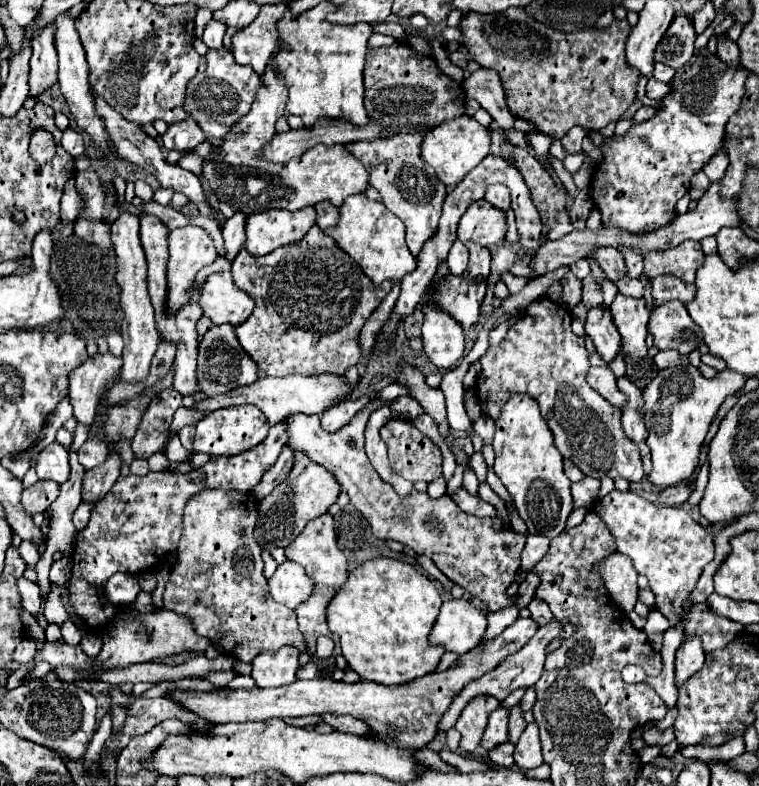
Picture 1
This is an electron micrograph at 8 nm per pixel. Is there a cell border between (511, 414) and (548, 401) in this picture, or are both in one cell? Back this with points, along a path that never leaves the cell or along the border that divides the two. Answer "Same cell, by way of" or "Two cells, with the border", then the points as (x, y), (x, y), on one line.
Two cells, with the border (496, 421), (499, 419), (502, 407), (515, 394), (534, 398), (539, 405), (546, 425), (548, 425), (549, 430), (553, 433), (555, 446), (564, 459)

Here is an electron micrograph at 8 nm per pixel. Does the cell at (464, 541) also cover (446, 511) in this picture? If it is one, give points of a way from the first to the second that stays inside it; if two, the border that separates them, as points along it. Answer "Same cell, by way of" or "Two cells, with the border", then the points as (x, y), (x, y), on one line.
Same cell, by way of (448, 519)

